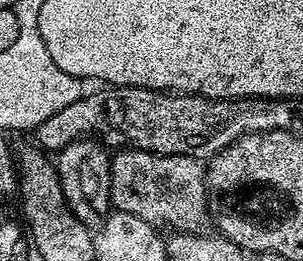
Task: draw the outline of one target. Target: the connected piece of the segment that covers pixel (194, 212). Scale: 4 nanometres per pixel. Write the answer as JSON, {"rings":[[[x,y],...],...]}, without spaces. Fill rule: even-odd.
{"rings":[[[130,147],[124,148],[124,150],[119,153],[116,152],[111,159],[110,197],[112,206],[116,210],[133,214],[156,227],[169,225],[176,232],[202,232],[205,229],[204,226],[210,224],[210,209],[207,208],[206,170],[204,164],[198,158],[189,156],[165,156],[163,153],[145,152],[141,149],[132,149]]]}

